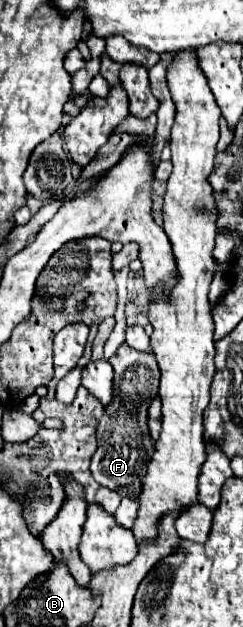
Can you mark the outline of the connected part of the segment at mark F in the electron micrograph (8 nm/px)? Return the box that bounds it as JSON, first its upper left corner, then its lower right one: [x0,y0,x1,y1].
[90,344,158,496]

